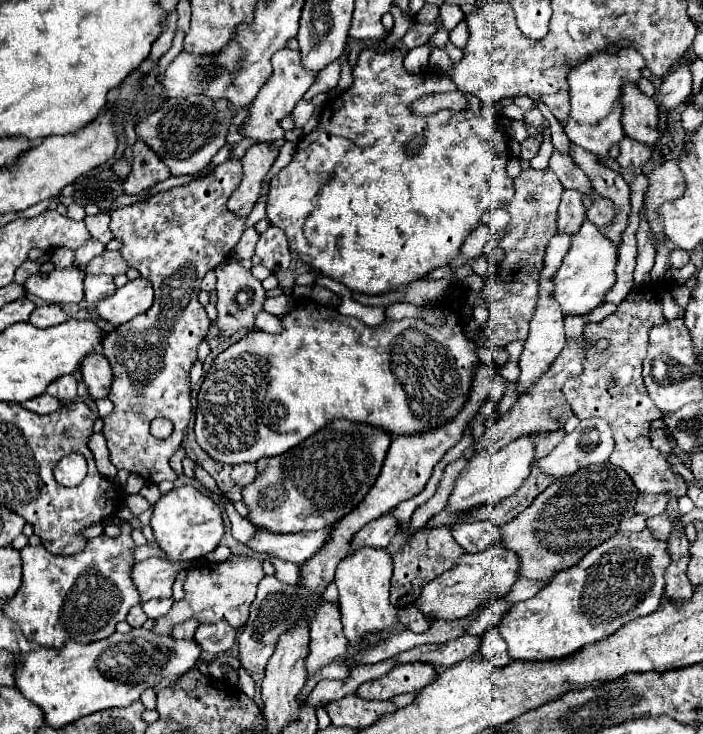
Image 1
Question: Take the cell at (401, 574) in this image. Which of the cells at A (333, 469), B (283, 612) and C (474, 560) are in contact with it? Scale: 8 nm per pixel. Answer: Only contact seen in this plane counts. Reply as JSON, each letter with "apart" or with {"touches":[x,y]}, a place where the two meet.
{"A":"apart","B":"apart","C":{"touches":[439,575]}}

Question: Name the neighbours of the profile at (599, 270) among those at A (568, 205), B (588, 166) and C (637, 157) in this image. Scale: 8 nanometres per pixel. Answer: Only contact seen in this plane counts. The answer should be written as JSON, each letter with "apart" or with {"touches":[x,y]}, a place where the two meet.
{"A":{"touches":[580,226]},"B":{"touches":[609,237]},"C":"apart"}

